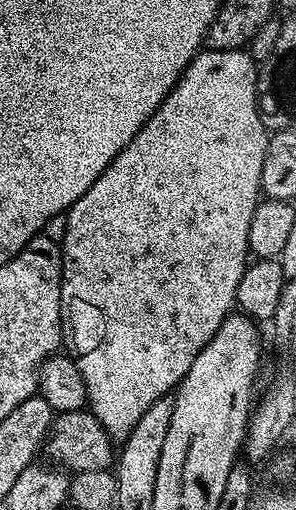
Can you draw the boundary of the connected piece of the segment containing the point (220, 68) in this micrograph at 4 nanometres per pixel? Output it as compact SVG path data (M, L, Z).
M203 49L188 64L188 68L178 77L178 83L170 89L170 94L160 104L160 108L132 136L129 144L122 149L104 168L104 172L66 211L66 233L61 245L64 247L64 269L62 271L62 316L68 331L68 342L74 345L73 353L80 372L84 376L88 409L100 420L100 424L115 440L125 440L136 428L140 416L156 404L156 400L167 397L184 380L192 360L216 336L220 324L235 309L240 276L244 276L248 265L250 245L248 228L252 228L252 216L263 197L262 165L266 155L268 131L258 110L258 76L260 70L245 49L211 50Z

